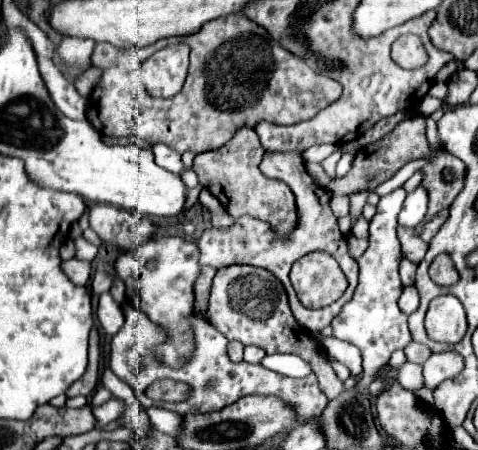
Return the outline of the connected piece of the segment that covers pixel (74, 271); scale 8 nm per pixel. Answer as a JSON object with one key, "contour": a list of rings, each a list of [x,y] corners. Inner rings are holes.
{"contour":[[[68,259],[68,261],[62,261],[62,269],[64,269],[66,277],[76,285],[86,285],[90,279],[90,263],[88,261]]]}

